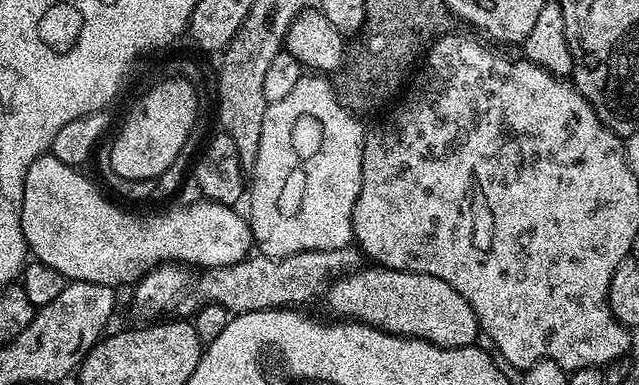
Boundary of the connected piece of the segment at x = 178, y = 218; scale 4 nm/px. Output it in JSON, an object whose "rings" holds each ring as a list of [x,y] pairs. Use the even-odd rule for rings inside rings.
{"rings":[[[38,156],[33,166],[27,168],[21,202],[21,230],[25,234],[28,253],[34,259],[45,262],[45,266],[53,266],[53,270],[66,276],[68,281],[131,286],[160,264],[200,264],[200,269],[206,270],[246,260],[252,251],[253,241],[248,217],[244,213],[242,216],[241,213],[235,212],[239,210],[232,205],[199,198],[196,199],[196,204],[187,204],[184,208],[171,208],[160,216],[138,220],[137,217],[122,212],[117,205],[110,204],[79,172],[82,171],[78,167],[63,164],[56,156]]]}

